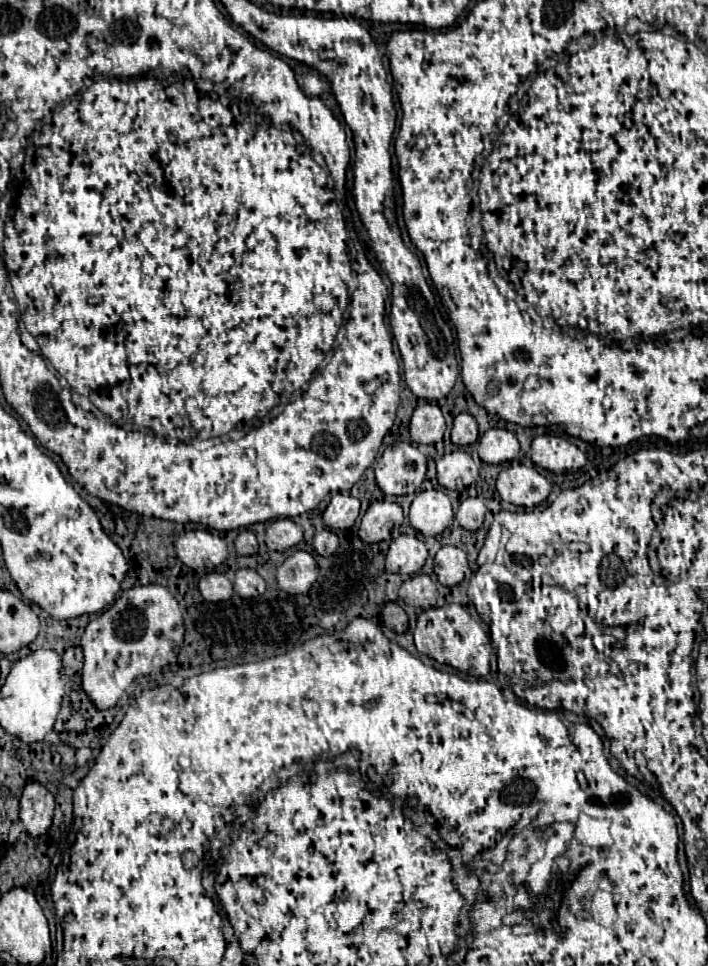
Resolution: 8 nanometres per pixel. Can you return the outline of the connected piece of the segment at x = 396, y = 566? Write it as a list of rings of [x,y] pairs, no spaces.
[[[400,535],[390,543],[386,555],[386,571],[414,575],[422,569],[426,557],[428,549],[422,539],[418,539],[416,535]]]

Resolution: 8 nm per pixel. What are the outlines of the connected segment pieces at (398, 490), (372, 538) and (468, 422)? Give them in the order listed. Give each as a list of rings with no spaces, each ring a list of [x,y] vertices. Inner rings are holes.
[[[394,443],[376,465],[376,483],[386,495],[416,493],[426,477],[426,455],[416,445]]]
[[[374,501],[360,523],[360,537],[366,543],[378,543],[392,537],[392,529],[402,525],[402,507],[394,501]]]
[[[460,413],[454,419],[454,427],[452,427],[452,443],[456,445],[470,445],[476,443],[478,439],[478,423],[472,415],[468,413]]]

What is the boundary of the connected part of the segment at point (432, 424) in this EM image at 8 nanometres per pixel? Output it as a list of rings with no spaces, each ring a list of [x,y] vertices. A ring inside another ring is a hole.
[[[428,401],[420,407],[416,407],[412,419],[410,419],[410,437],[416,443],[438,443],[442,441],[446,431],[444,415],[436,401]]]

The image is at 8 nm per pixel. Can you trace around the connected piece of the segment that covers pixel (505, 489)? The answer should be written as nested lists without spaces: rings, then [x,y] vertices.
[[[522,463],[506,465],[496,479],[500,497],[506,503],[522,507],[536,507],[550,495],[550,489],[552,483],[536,467],[526,467]]]

